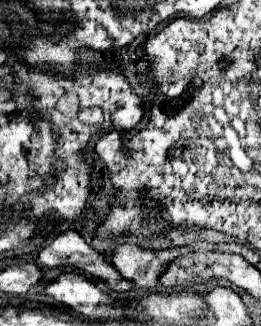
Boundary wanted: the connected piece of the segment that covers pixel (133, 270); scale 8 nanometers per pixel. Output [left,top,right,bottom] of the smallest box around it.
[112,244,182,288]

